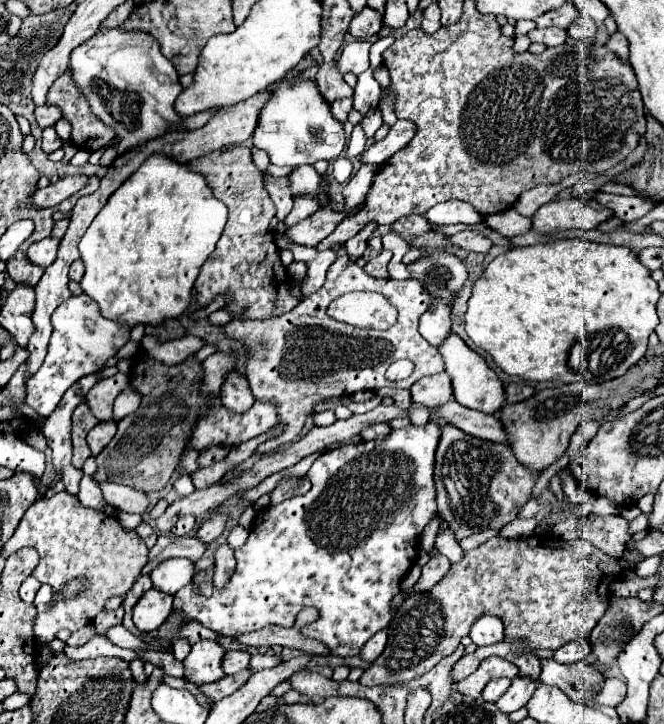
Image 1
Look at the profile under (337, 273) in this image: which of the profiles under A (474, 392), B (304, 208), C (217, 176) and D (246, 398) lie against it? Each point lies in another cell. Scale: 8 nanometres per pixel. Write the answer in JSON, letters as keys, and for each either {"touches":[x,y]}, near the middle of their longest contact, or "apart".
{"A":{"touches":[442,359]},"B":"apart","C":{"touches":[268,318]},"D":{"touches":[250,388]}}

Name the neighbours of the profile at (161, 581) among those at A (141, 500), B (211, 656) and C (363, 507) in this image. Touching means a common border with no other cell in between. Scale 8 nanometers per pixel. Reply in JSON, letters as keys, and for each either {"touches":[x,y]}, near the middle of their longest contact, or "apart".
{"A":"apart","B":"apart","C":{"touches":[181,587]}}

